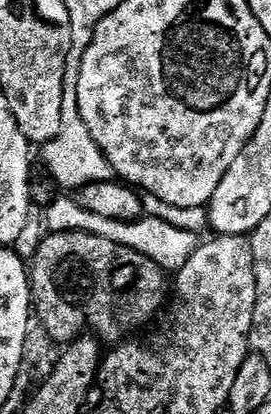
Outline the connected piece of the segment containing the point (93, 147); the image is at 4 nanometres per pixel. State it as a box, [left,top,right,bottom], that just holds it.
[41,68,115,192]

